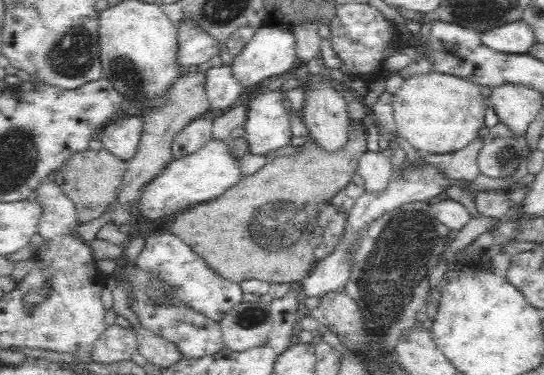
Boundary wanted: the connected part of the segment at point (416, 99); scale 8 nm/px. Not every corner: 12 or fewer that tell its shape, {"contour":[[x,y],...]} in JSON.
{"contour":[[431,70],[394,94],[395,133],[444,155],[480,136],[478,84]]}

